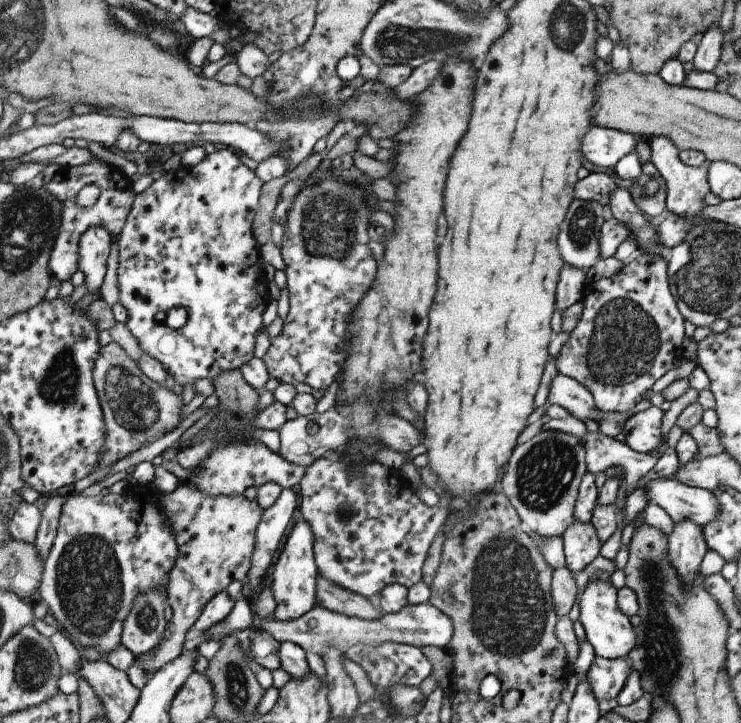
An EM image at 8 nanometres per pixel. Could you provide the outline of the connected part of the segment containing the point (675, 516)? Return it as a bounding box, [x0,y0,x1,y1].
[643,477,720,526]

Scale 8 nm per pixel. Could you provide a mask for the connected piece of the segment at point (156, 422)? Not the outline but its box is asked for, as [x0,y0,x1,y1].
[95,342,187,470]

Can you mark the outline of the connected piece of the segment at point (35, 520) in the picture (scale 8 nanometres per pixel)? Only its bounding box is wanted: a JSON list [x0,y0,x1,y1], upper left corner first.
[8,502,43,544]

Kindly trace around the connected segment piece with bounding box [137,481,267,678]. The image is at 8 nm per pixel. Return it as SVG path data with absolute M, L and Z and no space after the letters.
M188 481L180 482L174 492L162 495L160 502L176 532L180 558L170 574L168 606L175 610L175 614L169 621L164 641L157 650L137 657L137 664L150 678L185 653L188 632L198 624L212 600L228 590L236 580L246 580L258 546L258 529L267 511L258 499L250 500L244 494L208 496Z

